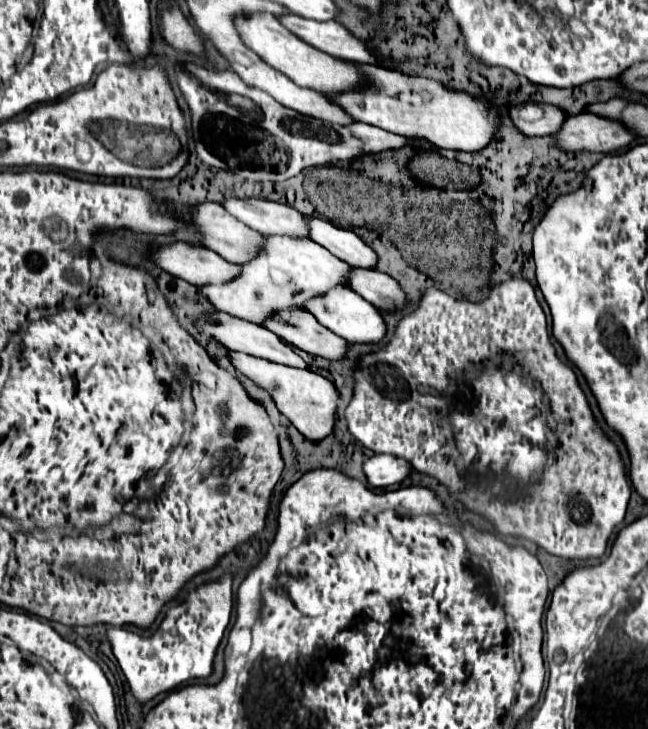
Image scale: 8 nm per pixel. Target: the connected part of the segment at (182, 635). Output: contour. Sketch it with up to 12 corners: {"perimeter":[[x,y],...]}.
{"perimeter":[[233,575],[189,591],[151,637],[107,629],[131,693],[213,673]]}

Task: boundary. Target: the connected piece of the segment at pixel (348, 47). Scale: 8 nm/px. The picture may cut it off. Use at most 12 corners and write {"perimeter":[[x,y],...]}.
{"perimeter":[[281,15],[293,35],[345,61],[377,65],[345,27]]}

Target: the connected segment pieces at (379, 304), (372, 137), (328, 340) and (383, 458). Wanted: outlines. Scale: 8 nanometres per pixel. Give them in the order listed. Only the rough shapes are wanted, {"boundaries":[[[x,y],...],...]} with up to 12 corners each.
{"boundaries":[[[351,267],[347,285],[377,309],[403,307],[399,283],[377,269]],[[367,123],[347,127],[367,151],[397,149],[409,141]],[[285,309],[265,327],[289,345],[335,361],[347,341],[305,309]],[[373,455],[363,463],[371,487],[403,481],[411,467],[393,455]]]}

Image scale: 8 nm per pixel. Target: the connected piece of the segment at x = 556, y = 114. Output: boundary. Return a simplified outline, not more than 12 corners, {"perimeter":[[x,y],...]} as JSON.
{"perimeter":[[511,107],[509,115],[519,133],[527,137],[553,135],[565,121],[561,109],[543,107],[543,117],[525,121],[519,107]]}

